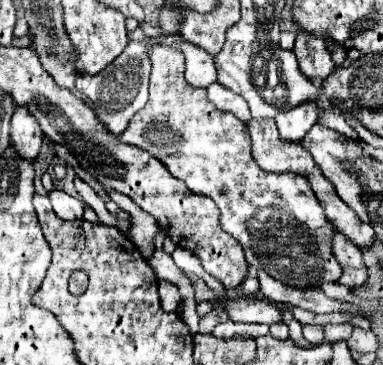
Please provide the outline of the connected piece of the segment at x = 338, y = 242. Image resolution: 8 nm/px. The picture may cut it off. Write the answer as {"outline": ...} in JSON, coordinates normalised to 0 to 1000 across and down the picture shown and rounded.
{"outline":[[[872,630],[867,690],[872,690],[883,723],[893,729],[893,756],[883,773],[903,789],[945,784],[956,773],[956,729],[945,718],[940,679],[930,668],[919,668],[893,636]]]}

